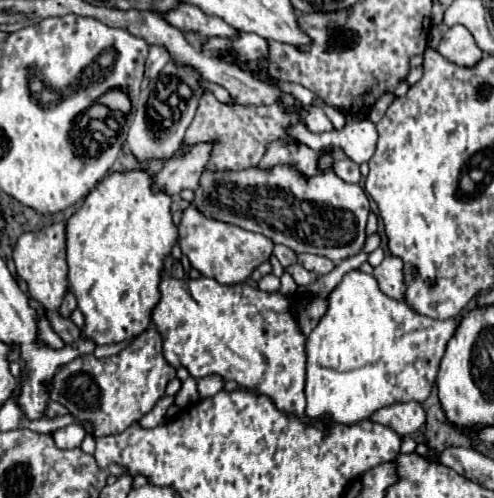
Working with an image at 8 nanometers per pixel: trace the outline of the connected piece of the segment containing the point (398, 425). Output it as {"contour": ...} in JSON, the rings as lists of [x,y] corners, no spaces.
{"contour":[[[408,402],[408,404],[394,404],[382,408],[370,420],[392,428],[400,438],[404,438],[426,426],[426,412],[418,402]]]}

